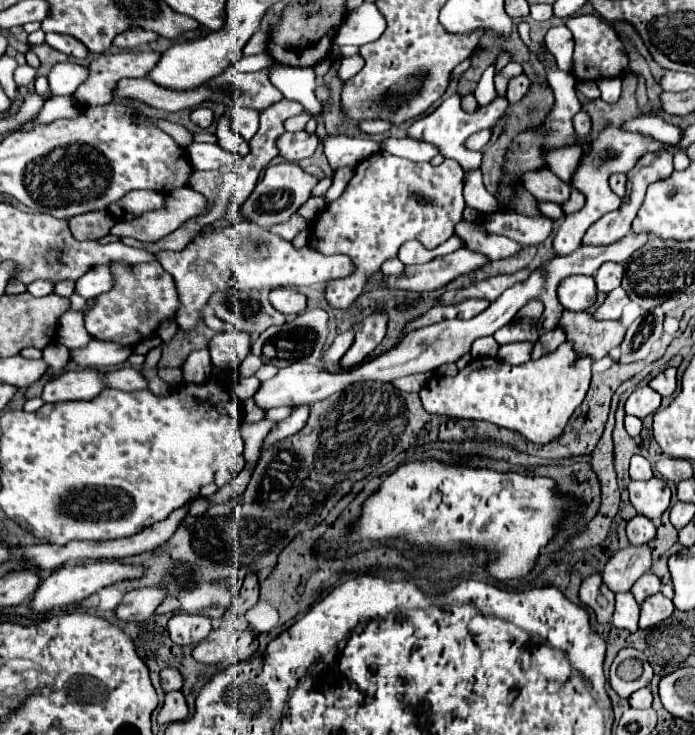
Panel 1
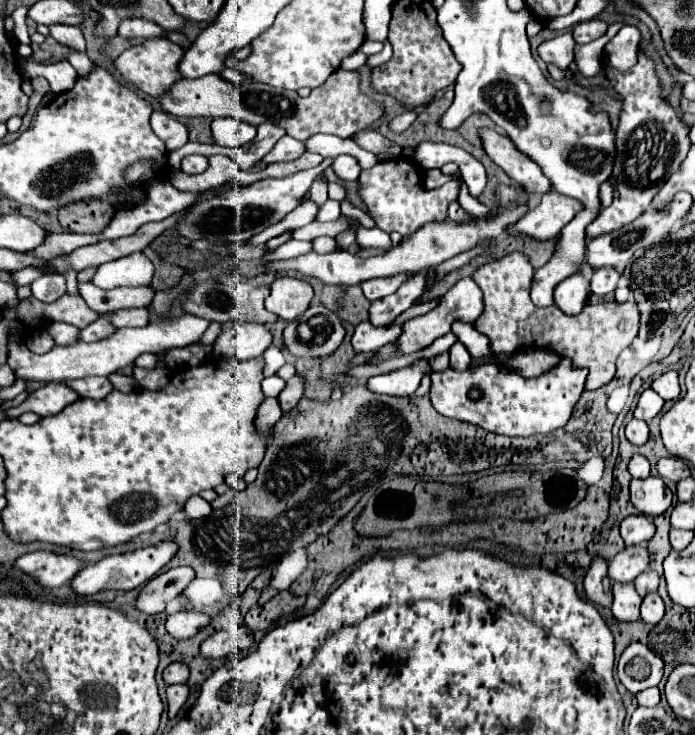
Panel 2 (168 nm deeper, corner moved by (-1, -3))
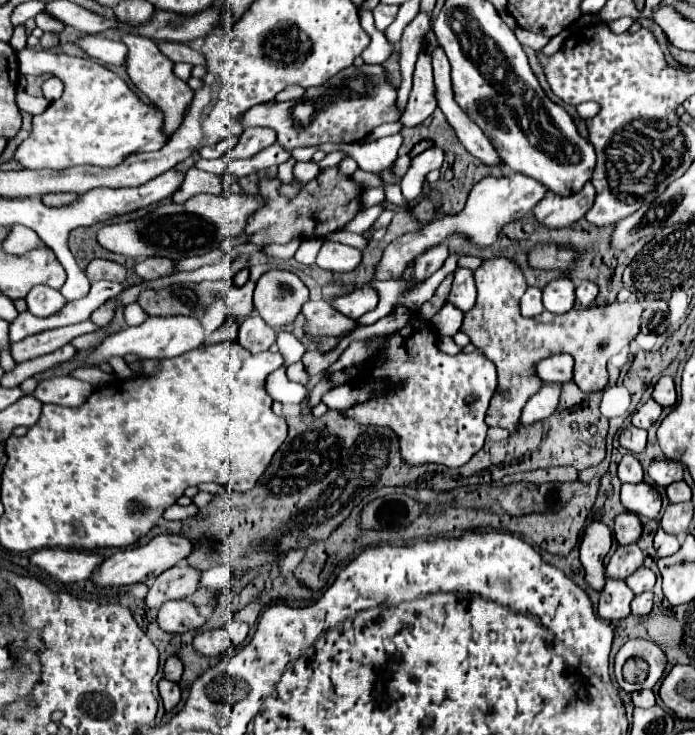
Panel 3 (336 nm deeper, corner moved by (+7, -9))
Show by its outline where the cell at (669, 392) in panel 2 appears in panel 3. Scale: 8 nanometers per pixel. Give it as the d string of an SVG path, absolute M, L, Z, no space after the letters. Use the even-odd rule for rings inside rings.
M661 377L653 389L653 399L661 405L661 407L673 407L677 401L677 393L675 393L675 383L671 377Z

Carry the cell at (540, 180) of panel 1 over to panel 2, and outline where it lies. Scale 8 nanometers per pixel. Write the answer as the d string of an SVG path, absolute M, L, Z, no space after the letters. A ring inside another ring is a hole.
M483 129L481 139L487 155L529 195L545 195L553 189L549 179L543 175L541 167L537 167L537 163L517 151L511 139L499 135L493 129Z

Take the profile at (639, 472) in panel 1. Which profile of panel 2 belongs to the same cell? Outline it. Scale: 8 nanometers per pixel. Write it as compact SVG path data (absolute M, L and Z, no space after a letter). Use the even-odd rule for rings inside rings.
M633 455L629 463L629 473L637 479L647 479L649 477L649 461L643 455Z

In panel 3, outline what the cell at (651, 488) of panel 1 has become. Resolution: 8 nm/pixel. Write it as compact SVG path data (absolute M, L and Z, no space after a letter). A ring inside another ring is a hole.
M645 481L635 485L625 483L621 487L621 503L625 505L627 511L653 519L661 509L661 495L653 485Z

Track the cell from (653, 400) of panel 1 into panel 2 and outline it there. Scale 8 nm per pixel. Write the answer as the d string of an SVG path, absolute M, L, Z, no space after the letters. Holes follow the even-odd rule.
M645 389L641 395L639 395L639 401L637 401L637 407L635 407L635 417L637 419L643 419L643 421L651 421L661 409L663 409L663 399L653 391L653 389Z

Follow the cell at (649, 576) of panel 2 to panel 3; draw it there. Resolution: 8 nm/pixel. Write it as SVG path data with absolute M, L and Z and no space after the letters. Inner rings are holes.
M639 567L633 575L629 575L629 579L625 579L627 581L627 585L629 585L629 589L635 593L635 595L639 595L639 593L643 593L643 591L649 591L649 589L653 589L653 585L655 585L655 573L649 569L649 567Z

